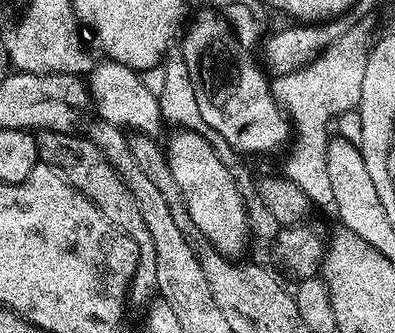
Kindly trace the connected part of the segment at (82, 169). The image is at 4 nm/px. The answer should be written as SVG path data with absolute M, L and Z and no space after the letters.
M50 129L40 130L37 138L37 159L42 165L50 165L56 169L65 182L75 187L84 197L93 202L93 206L101 212L119 231L123 231L137 248L137 262L133 278L129 280L127 294L128 304L148 307L154 304L158 296L159 279L155 272L155 242L151 240L151 231L147 231L147 223L143 219L143 211L139 211L139 203L135 203L135 195L131 195L131 187L115 171L115 167L105 157L100 144L96 140L88 141L85 137L77 137L76 132L60 133Z

